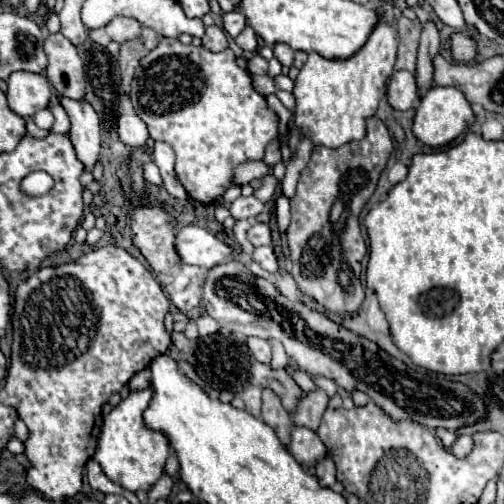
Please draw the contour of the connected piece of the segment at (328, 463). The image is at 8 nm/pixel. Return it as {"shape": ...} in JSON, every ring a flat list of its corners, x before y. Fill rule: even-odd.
{"shape":[[328,455,316,463,316,477,324,487,332,487,336,483,336,465]]}

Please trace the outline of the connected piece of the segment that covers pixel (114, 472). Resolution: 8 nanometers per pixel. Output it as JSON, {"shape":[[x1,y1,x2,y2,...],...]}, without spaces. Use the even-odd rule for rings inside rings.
{"shape":[[148,385,140,391,130,391,126,399,122,399,102,423,102,431,98,437,98,447,94,459,100,463,102,471,120,487,128,491,148,491,164,473,164,463,170,453,168,437,162,431,154,431,144,423,144,411,148,409,154,397,154,387]]}

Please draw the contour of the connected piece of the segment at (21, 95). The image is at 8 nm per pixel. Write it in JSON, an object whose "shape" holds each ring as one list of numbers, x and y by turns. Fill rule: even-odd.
{"shape":[[14,71,8,79,8,105,20,117,32,117,50,103,50,83,42,73]]}

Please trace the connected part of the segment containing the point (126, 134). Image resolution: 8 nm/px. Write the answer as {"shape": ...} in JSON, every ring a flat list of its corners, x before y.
{"shape":[[120,115,118,117,118,137,130,147,140,147,148,139,148,129,138,115]]}

